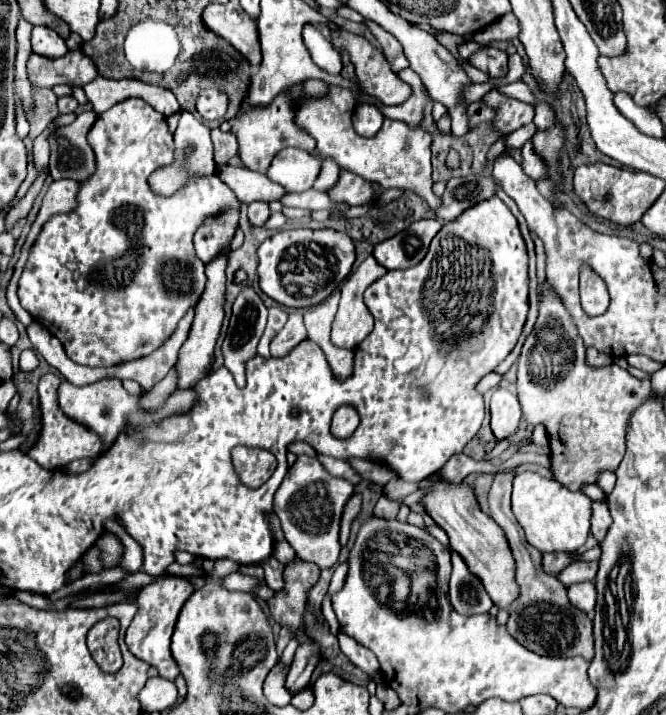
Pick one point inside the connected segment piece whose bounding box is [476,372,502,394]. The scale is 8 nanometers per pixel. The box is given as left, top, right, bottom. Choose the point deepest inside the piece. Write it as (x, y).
(490, 381)

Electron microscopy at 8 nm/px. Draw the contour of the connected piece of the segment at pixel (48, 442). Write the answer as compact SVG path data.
M47 374L41 382L39 382L39 398L41 398L41 412L43 412L43 430L41 430L41 438L39 442L33 446L33 450L29 452L29 456L33 460L37 460L43 468L53 470L53 468L63 468L73 460L81 460L81 458L93 458L99 454L99 450L103 448L103 442L99 440L99 436L89 430L87 426L79 424L77 420L69 418L57 400L57 388L61 384L61 378Z

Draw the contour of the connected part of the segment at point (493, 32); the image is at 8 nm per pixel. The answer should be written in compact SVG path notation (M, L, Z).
M509 12L507 16L499 18L489 28L485 28L481 32L475 32L475 42L487 46L495 40L513 40L515 36L519 36L519 20L515 18L513 12Z

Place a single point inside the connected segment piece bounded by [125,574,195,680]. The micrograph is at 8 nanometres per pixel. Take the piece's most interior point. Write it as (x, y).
(158, 604)

